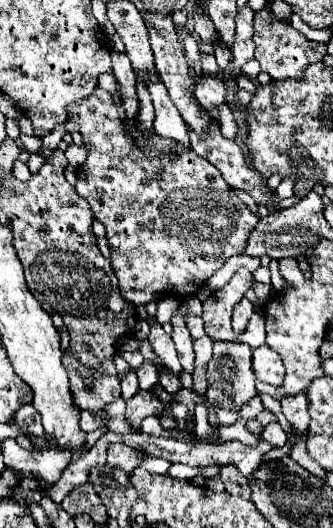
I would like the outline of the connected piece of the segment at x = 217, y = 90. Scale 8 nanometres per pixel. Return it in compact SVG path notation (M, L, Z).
M205 73L197 77L195 97L203 105L203 109L207 113L211 113L213 117L217 115L217 105L225 103L225 95L227 95L227 89L221 79L217 79L213 75L205 75Z

